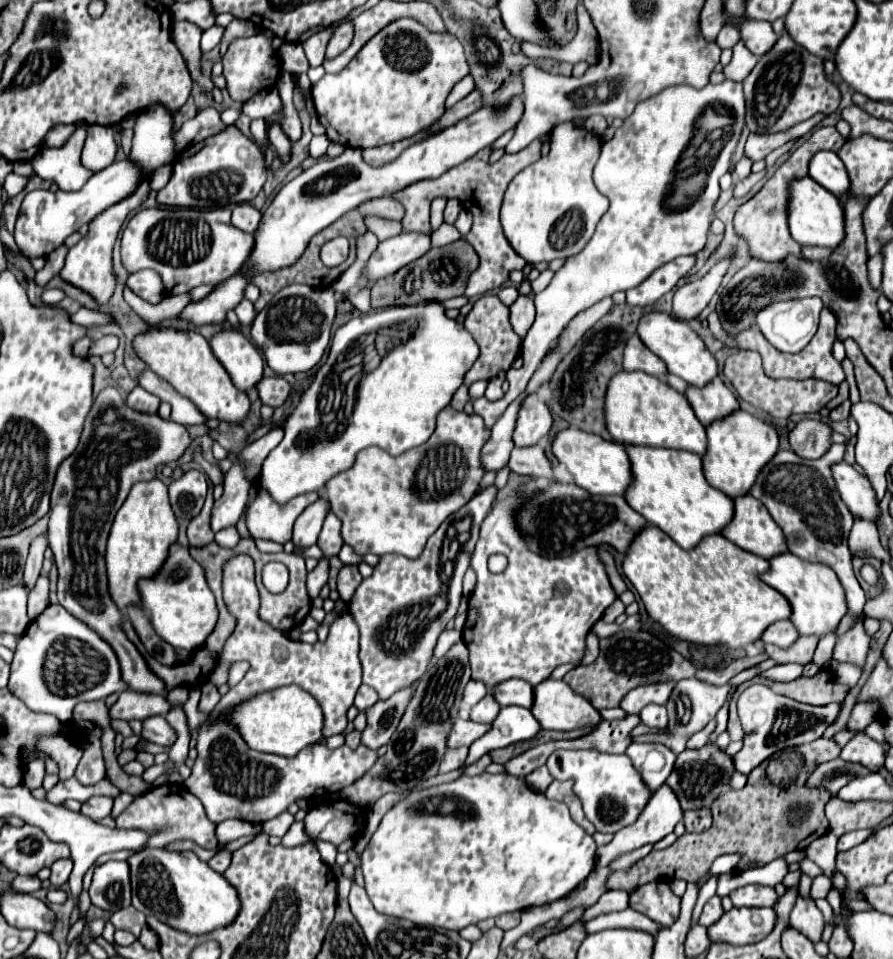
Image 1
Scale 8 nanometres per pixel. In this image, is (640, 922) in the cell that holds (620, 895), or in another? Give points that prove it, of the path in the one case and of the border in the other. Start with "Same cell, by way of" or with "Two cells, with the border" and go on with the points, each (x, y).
Two cells, with the border (587, 921), (593, 920), (594, 918), (601, 916), (602, 914), (622, 911), (629, 907)

